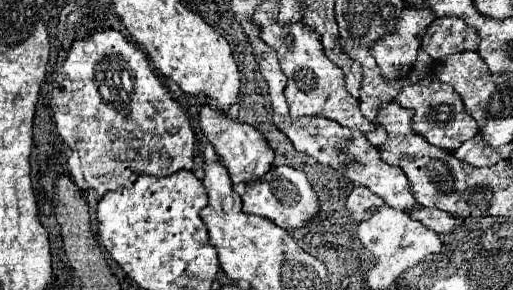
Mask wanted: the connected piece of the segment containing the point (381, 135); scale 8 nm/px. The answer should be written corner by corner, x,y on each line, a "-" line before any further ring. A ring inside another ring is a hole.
383,126
375,128
373,132
365,132
363,136
365,136
365,138
367,138
367,140
369,140
369,142
371,142
375,148
377,148
377,146
381,146
381,144
387,140
387,132
383,130

